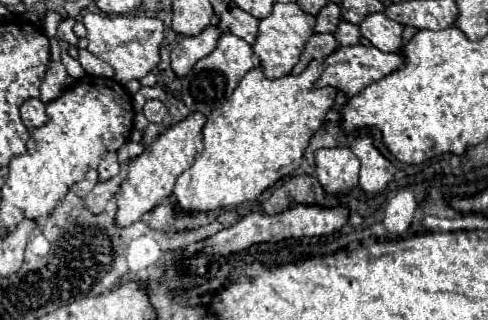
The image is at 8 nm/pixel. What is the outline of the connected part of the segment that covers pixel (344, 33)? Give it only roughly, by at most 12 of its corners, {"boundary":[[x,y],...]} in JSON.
{"boundary":[[341,20],[333,36],[339,46],[359,44],[359,26]]}

